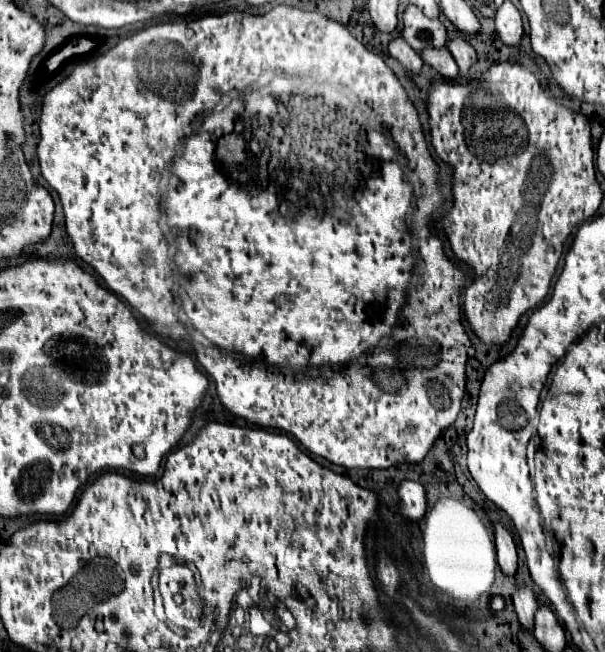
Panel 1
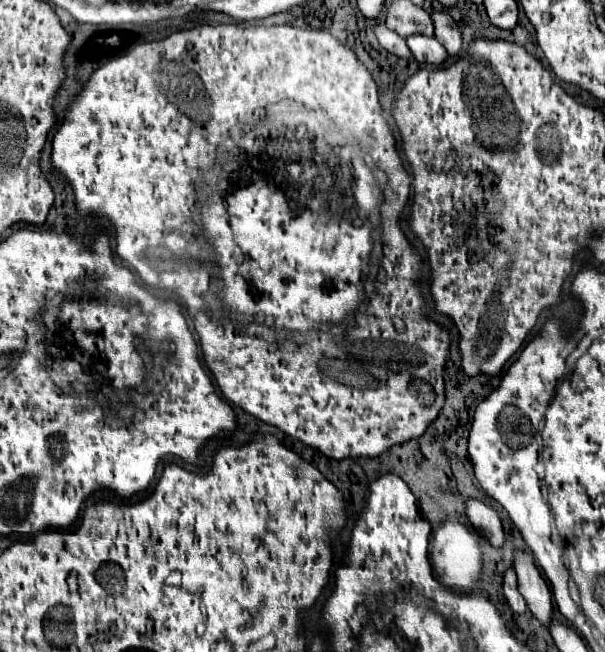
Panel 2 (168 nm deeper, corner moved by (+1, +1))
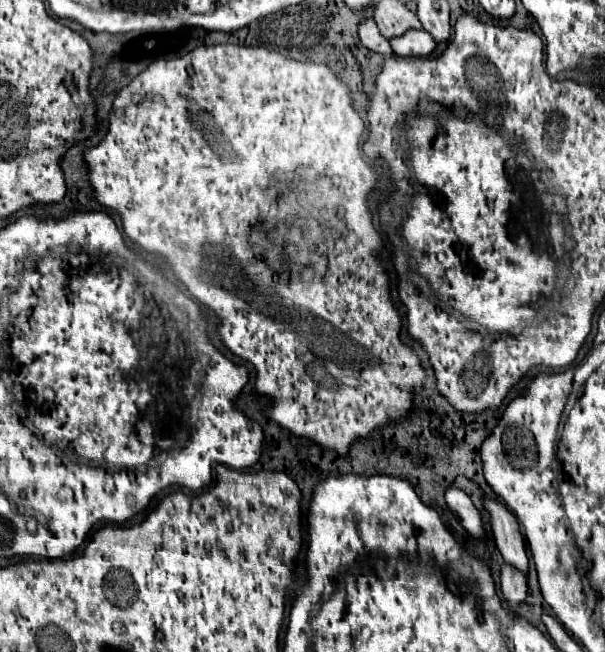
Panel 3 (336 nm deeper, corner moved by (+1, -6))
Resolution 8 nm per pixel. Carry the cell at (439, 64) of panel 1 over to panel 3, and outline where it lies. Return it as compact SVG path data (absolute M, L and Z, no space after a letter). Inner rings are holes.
M408 29L408 33L392 37L390 45L398 57L428 57L434 51L436 41L424 29Z

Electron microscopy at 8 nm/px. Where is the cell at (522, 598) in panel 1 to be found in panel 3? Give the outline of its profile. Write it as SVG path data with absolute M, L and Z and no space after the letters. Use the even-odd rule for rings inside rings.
M504 563L502 565L502 575L500 575L500 589L502 595L506 597L508 605L512 611L516 611L516 607L526 599L528 589L526 589L526 575L520 573L520 569Z

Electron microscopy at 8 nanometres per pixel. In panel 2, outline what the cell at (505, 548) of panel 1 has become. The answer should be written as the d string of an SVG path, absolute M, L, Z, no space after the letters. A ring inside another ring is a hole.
M468 500L466 502L466 514L472 522L472 526L476 526L476 530L494 546L494 548L502 548L506 534L500 522L500 516L496 514L494 508L478 502L478 500Z

